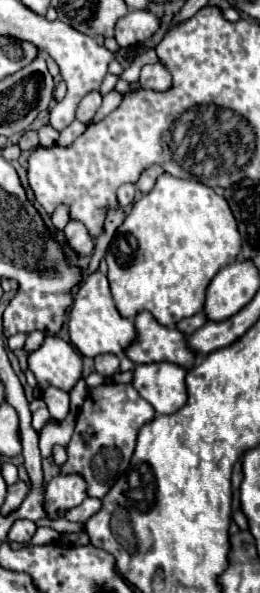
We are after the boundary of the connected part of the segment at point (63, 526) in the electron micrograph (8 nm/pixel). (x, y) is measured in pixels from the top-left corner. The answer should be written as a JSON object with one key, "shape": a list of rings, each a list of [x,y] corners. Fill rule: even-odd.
{"shape":[[[64,517],[57,520],[49,520],[47,518],[42,518],[35,522],[37,527],[51,527],[59,533],[68,533],[68,532],[82,532],[83,524],[73,523],[66,520]]]}

